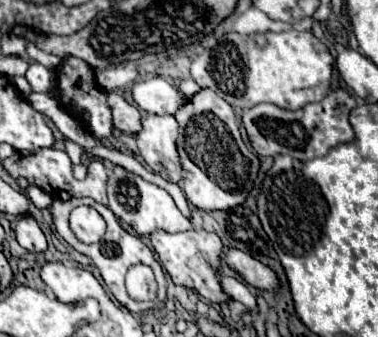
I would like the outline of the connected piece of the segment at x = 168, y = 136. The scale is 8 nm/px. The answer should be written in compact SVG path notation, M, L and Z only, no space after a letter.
M145 115L143 131L137 133L139 153L163 179L179 183L183 169L177 155L177 121L173 115Z

